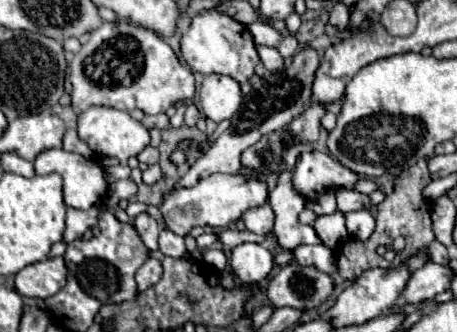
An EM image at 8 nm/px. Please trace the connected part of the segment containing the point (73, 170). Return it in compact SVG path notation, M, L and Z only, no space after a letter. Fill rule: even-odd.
M45 150L37 156L35 160L35 172L39 176L45 176L49 172L59 172L63 176L63 196L65 196L65 204L71 208L79 208L79 210L89 210L91 206L101 204L101 200L107 196L107 180L105 180L105 172L99 164L95 164L89 158L83 158L81 154L73 154L73 152L65 152L65 150Z

